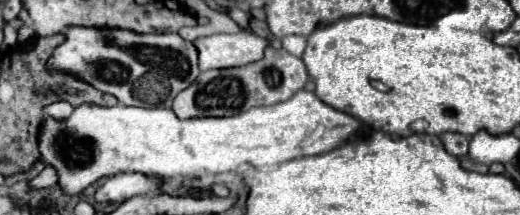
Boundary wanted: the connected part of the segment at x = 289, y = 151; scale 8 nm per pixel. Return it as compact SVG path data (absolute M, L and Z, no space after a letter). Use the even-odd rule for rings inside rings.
M298 91L292 99L284 103L276 103L270 107L254 107L238 117L204 117L204 119L186 119L180 121L172 109L138 109L138 107L96 107L96 105L80 105L74 109L72 117L64 123L46 117L46 125L38 137L42 161L56 167L60 175L60 187L74 195L84 191L88 185L98 181L100 177L138 171L146 175L196 175L200 171L206 173L224 173L234 171L242 163L252 165L276 165L290 159L328 153L342 143L346 143L360 129L360 121L344 111L338 111L326 105L312 91Z

